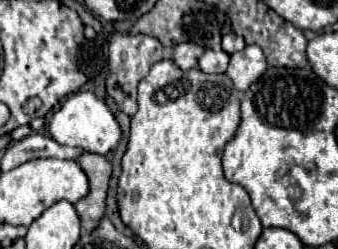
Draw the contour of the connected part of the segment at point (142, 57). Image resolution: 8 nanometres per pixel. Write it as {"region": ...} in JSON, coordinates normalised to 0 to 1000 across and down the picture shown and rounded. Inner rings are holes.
{"region":[[[343,133],[325,157],[325,301],[314,317],[314,373],[349,414],[373,462],[402,454],[402,349],[420,309],[438,301],[438,277],[485,229],[485,197],[467,157],[438,141],[379,141]]]}

